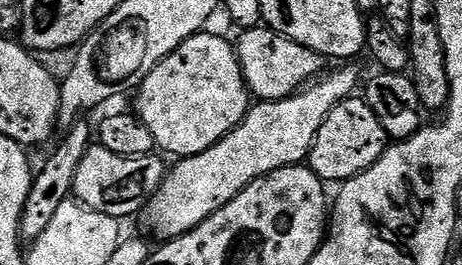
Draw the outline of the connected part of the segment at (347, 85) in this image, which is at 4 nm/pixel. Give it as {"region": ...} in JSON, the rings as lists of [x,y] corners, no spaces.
{"region":[[[338,66],[335,72],[327,71],[309,86],[294,95],[273,102],[258,102],[247,112],[230,133],[220,142],[198,156],[184,156],[169,169],[165,180],[148,202],[150,228],[163,241],[191,232],[216,210],[228,206],[253,180],[272,174],[281,168],[303,163],[309,157],[310,147],[324,126],[324,118],[345,100],[355,95],[358,72],[354,66]]]}

